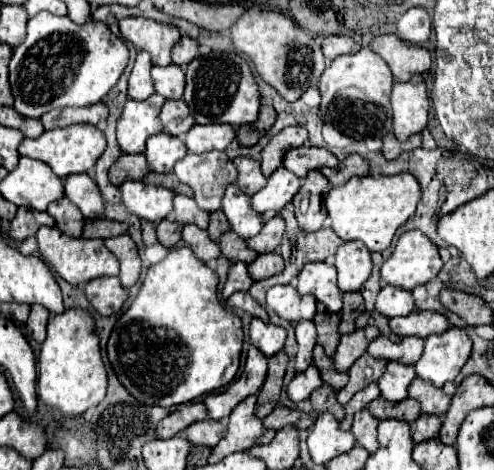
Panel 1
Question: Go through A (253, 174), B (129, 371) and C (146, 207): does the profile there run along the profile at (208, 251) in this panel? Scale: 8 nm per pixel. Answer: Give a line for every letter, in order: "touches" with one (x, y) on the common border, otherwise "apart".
A: apart
B: touches (194, 253)
C: apart

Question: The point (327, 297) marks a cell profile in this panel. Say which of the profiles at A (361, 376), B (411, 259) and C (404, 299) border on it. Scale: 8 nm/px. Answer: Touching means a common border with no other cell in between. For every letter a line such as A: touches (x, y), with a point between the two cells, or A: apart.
A: apart
B: apart
C: apart

